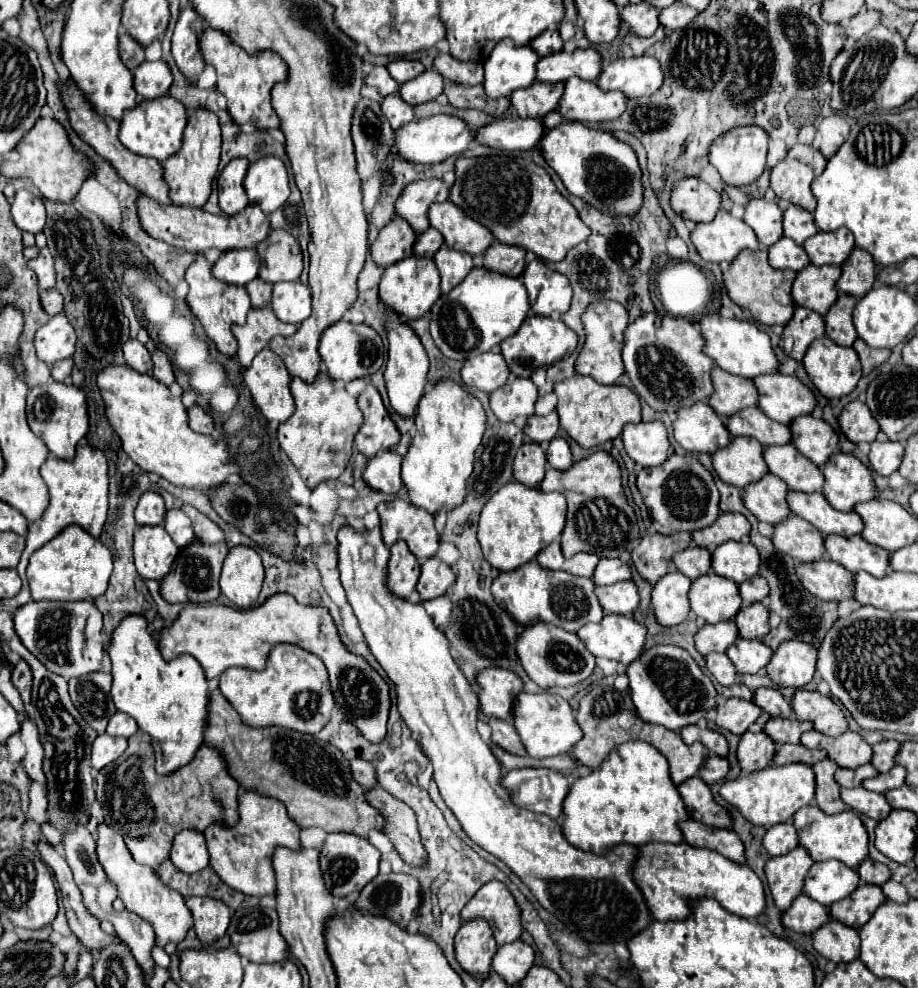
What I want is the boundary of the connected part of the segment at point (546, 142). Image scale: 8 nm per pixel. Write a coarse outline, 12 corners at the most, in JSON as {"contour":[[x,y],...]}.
{"contour":[[564,121],[540,155],[572,195],[616,215],[642,203],[636,153]]}

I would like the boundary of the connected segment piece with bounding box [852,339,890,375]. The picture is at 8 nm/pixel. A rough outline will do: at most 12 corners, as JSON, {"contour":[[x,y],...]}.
{"contour":[[856,339],[852,345],[860,357],[862,373],[880,367],[890,351],[872,349]]}

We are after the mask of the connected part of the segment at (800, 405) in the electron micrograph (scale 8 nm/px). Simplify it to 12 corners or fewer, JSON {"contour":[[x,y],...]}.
{"contour":[[794,375],[752,379],[758,407],[788,425],[816,407],[812,391]]}

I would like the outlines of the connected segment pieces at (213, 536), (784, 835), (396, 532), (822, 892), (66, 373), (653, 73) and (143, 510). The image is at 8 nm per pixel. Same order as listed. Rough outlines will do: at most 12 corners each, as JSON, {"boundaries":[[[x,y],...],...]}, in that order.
{"boundaries":[[[192,505],[182,511],[192,519],[196,539],[224,541],[222,529]],[[794,825],[770,827],[762,845],[770,857],[798,847]],[[402,499],[380,503],[382,541],[406,541],[420,565],[436,555],[434,517]],[[840,861],[814,863],[804,893],[820,905],[848,897],[860,879]],[[62,359],[52,365],[52,379],[66,381],[74,361]],[[642,55],[616,59],[598,77],[604,91],[628,99],[662,85],[660,63]],[[146,491],[136,507],[138,525],[160,525],[164,499]]]}

